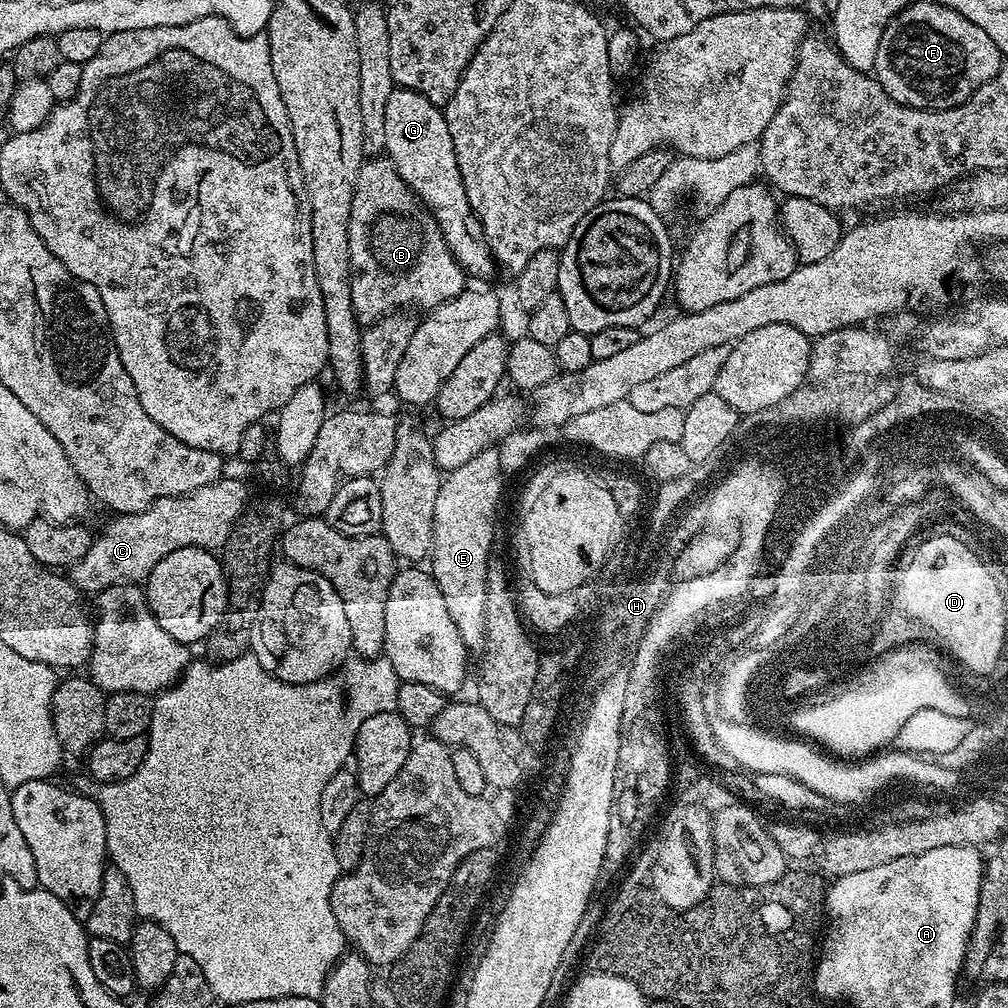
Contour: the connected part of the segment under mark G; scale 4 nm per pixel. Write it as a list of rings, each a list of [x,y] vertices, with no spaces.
[[[393,87],[390,99],[386,101],[386,142],[384,152],[391,160],[394,170],[414,190],[414,194],[431,212],[446,238],[446,246],[464,268],[469,277],[488,276],[497,271],[496,257],[484,236],[484,227],[466,198],[466,186],[458,168],[454,142],[446,126],[441,105],[422,98],[409,88]]]

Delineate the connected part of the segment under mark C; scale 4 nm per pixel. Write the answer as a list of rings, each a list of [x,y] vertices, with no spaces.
[[[221,478],[184,496],[155,500],[144,512],[113,515],[113,520],[101,530],[100,536],[98,532],[84,557],[71,565],[66,575],[84,594],[99,594],[115,584],[147,581],[154,566],[174,550],[223,549],[232,529],[249,507],[247,504],[247,486],[240,480]]]

